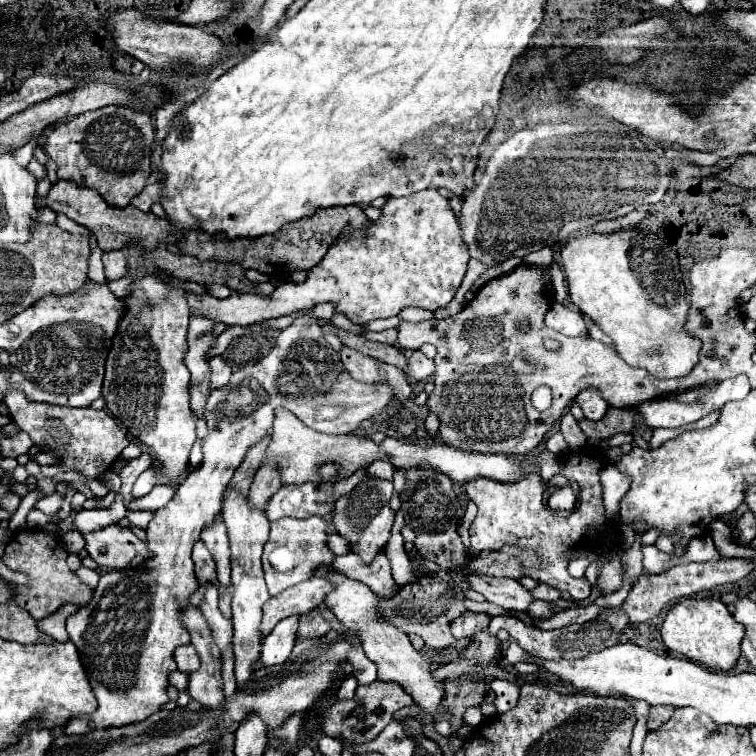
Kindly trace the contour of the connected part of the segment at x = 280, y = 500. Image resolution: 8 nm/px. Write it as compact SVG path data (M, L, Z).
M337 464L319 466L321 482L303 482L303 484L285 484L281 486L267 502L269 522L281 518L309 518L315 514L327 516L333 512L335 504L335 482L339 480Z

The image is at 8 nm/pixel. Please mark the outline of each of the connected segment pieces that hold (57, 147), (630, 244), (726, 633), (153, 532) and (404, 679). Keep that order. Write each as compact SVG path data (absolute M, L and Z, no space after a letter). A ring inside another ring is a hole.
M103 106L65 124L57 124L45 138L45 152L57 164L57 176L77 186L97 190L109 206L125 208L143 190L151 172L151 146L155 142L149 114L129 106Z
M629 228L609 234L579 234L569 238L567 244L561 248L561 262L567 276L571 302L585 316L589 316L607 336L611 336L619 356L629 366L645 368L657 378L677 378L685 376L685 372L689 372L697 364L701 342L693 340L683 330L683 322L689 310L685 298L687 288L683 284L677 254L665 240L641 228Z
M683 598L671 606L661 626L663 642L669 650L699 662L713 670L731 670L739 658L739 644L743 640L743 628L733 620L727 606L713 598Z
M305 310L305 314L295 318L289 328L281 330L273 350L265 358L261 358L253 366L245 366L233 372L227 386L211 392L209 420L207 420L209 434L205 436L205 444L203 444L203 462L185 476L185 480L179 484L171 502L165 508L157 510L153 520L149 522L147 548L151 548L153 556L149 556L137 568L105 572L99 580L99 586L95 588L91 604L79 608L75 614L67 618L69 638L79 650L89 684L99 702L99 708L93 714L75 716L65 726L67 734L87 734L93 728L113 728L121 724L141 722L149 718L153 712L159 712L161 706L169 700L167 698L167 686L169 686L167 674L177 668L173 660L173 652L177 646L189 644L189 632L185 630L181 622L181 612L183 612L183 598L189 598L193 594L193 588L197 588L197 582L193 580L195 572L193 572L191 548L195 540L199 538L201 528L205 526L205 520L209 520L209 516L219 514L221 496L225 488L229 486L229 480L235 468L243 462L247 448L255 444L259 438L263 438L265 434L271 434L275 408L283 406L291 410L293 414L297 414L297 418L301 418L313 430L327 432L327 434L349 434L349 432L357 432L363 420L379 416L383 410L387 410L393 400L395 400L395 392L391 384L359 382L345 370L341 360L337 360L337 352L323 338L323 328L311 316L311 310ZM321 404L345 404L347 410L341 418L333 422L317 422L315 408Z
M333 566L329 568L317 568L315 576L329 576L337 588L325 598L327 606L331 608L331 612L351 630L357 632L357 636L361 636L363 642L363 650L367 654L369 660L373 660L377 664L377 680L385 680L385 682L397 682L405 688L405 692L413 698L413 702L427 714L431 714L433 718L433 728L441 734L441 736L453 736L453 724L451 724L451 712L441 710L443 708L443 700L445 700L445 684L441 684L439 680L435 680L433 672L431 672L431 664L411 646L409 638L403 632L397 632L397 628L393 628L391 624L385 624L385 620L381 620L377 616L377 606L379 606L379 596L375 596L365 584L349 580L345 576L341 576L339 572L333 570Z

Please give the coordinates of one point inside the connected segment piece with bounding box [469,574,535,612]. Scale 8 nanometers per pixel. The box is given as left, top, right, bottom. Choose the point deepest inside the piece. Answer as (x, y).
(506, 592)

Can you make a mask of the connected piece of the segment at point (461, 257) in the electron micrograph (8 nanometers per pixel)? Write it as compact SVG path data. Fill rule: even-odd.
M429 188L403 198L387 198L381 208L381 218L367 228L345 228L323 260L307 272L307 280L301 284L285 282L275 288L271 298L259 294L231 294L225 300L217 300L209 294L189 294L189 306L191 312L213 316L227 326L245 326L301 312L319 302L333 302L335 312L343 312L355 324L363 324L397 316L407 306L427 310L445 306L461 286L467 262L469 254L449 200ZM435 254L437 260L433 260Z

